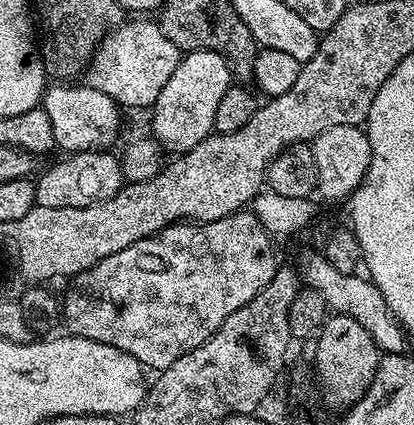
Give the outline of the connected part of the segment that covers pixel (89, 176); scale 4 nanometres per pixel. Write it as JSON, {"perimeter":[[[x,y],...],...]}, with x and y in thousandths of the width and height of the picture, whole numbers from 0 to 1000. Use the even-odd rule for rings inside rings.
{"perimeter":[[[225,353],[217,358],[179,358],[157,365],[157,376],[126,386],[106,407],[99,402],[85,416],[87,487],[150,494],[159,485],[217,485],[239,471],[275,466],[304,426],[300,405],[290,398],[290,367],[261,353]]]}

